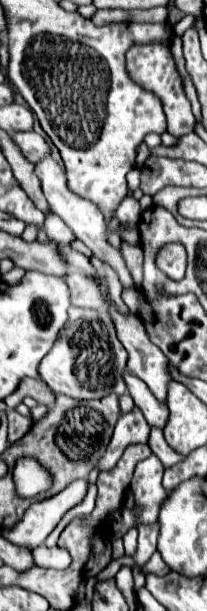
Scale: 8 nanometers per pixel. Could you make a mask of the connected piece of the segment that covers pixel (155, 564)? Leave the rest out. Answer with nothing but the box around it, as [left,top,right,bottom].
[141,553,169,575]

